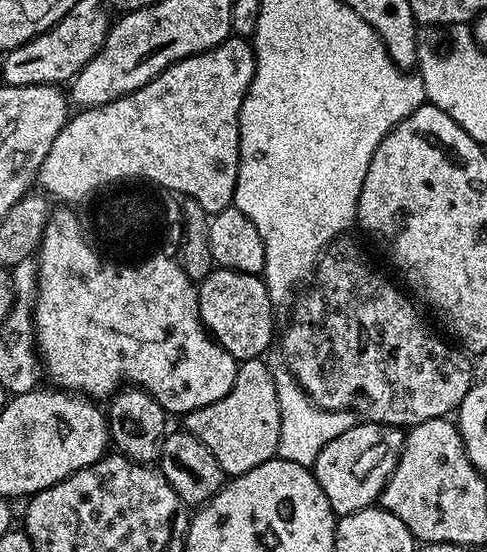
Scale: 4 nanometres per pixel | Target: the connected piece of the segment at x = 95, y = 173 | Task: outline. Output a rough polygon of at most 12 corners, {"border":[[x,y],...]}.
{"border":[[248,39],[81,108],[37,172],[69,206],[150,180],[233,204]]}

